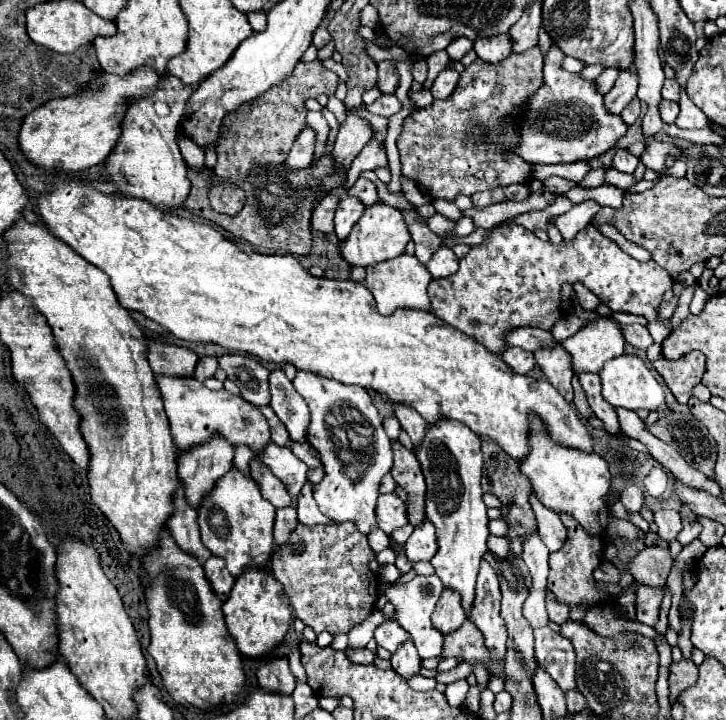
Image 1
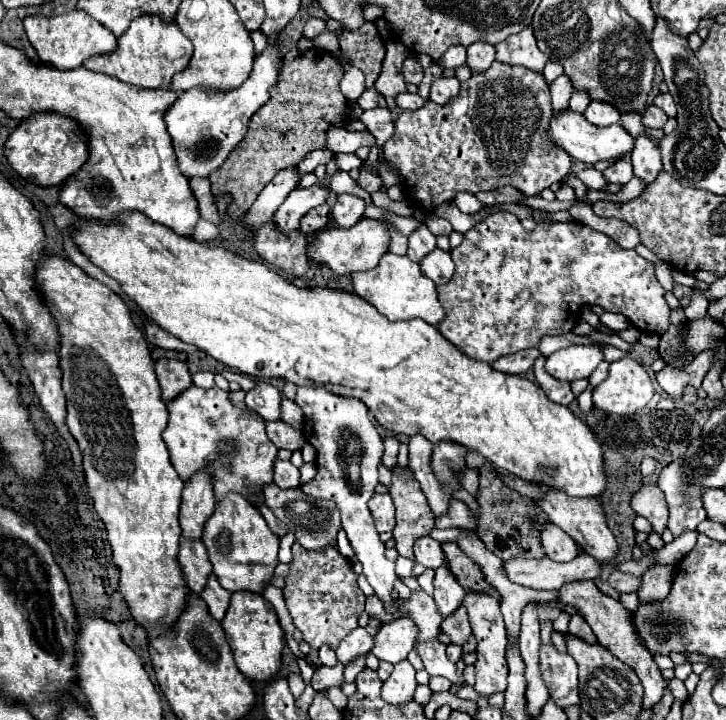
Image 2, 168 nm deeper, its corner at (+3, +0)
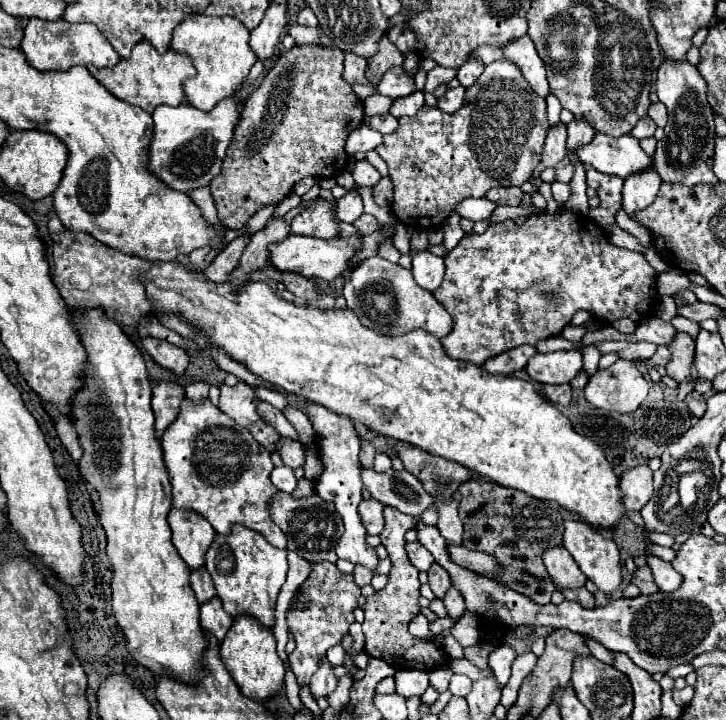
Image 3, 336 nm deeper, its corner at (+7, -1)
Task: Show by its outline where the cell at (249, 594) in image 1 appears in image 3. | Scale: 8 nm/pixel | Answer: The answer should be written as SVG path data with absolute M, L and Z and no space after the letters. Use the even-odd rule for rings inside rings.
M247 614L237 616L237 620L233 620L233 626L229 628L225 640L219 646L219 656L225 664L225 668L229 670L231 678L239 686L241 694L255 702L273 698L285 686L285 664L277 656L273 632L269 628L261 626L261 622L257 622L255 618L251 618Z

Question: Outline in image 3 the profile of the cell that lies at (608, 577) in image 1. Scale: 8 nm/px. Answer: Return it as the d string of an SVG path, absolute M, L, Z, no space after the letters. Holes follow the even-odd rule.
M643 566L643 568L637 568L637 572L633 574L633 584L639 586L641 594L655 594L659 588L657 584L653 582L653 574L649 570L649 566Z

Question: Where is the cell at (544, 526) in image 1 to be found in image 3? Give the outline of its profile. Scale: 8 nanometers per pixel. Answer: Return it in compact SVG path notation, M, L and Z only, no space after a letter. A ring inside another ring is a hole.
M563 546L545 550L543 562L545 562L545 568L547 568L549 576L553 578L557 590L585 586L585 582L587 582L585 574L579 570L575 560L571 558L571 554Z

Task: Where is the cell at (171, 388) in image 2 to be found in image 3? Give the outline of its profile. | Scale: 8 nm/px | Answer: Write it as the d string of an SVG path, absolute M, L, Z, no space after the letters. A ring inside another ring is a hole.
M153 382L153 398L151 408L155 414L155 436L161 440L163 430L177 418L179 406L183 400L183 388L173 382Z

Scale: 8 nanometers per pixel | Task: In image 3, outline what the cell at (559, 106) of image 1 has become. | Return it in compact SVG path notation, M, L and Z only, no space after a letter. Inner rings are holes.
M595 134L591 144L577 150L577 156L585 166L603 174L615 174L623 180L631 174L653 168L653 158L647 156L641 150L639 140L629 134L623 138Z

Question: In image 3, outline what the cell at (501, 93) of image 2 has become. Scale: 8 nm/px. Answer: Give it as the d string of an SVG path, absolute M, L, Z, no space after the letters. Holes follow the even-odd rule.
M491 62L481 78L467 88L465 104L457 114L441 112L438 107L423 106L415 116L399 118L399 128L383 136L383 144L375 152L387 162L393 182L391 210L397 220L413 230L429 230L445 224L447 216L465 198L481 198L495 186L521 186L531 180L541 160L541 150L549 124L545 118L545 102L525 82L521 70L513 62Z

